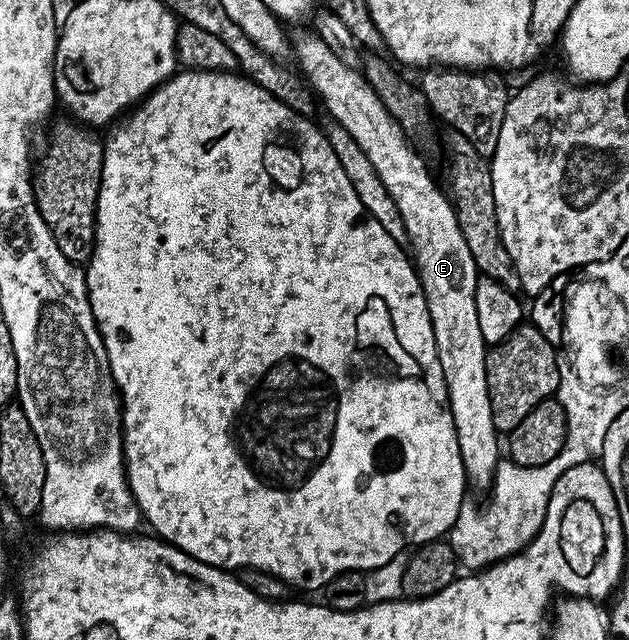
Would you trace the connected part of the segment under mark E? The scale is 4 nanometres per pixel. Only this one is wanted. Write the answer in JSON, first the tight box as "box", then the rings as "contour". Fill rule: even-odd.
{"box":[293,30,501,489],"contour":[[[307,30],[299,37],[294,37],[293,40],[293,56],[294,59],[299,59],[298,71],[306,80],[309,88],[316,97],[323,99],[323,104],[327,107],[327,112],[331,115],[330,119],[336,124],[340,124],[345,130],[349,130],[349,135],[353,137],[353,142],[357,142],[357,146],[361,146],[361,150],[365,150],[365,158],[369,158],[369,162],[373,165],[373,170],[377,170],[377,178],[381,178],[381,182],[385,182],[385,190],[389,190],[389,198],[393,198],[393,202],[397,202],[397,210],[401,214],[401,222],[405,222],[405,230],[407,231],[407,244],[409,245],[410,255],[413,257],[413,263],[419,274],[419,281],[423,287],[425,294],[425,302],[429,306],[429,318],[433,322],[433,338],[437,346],[437,358],[441,358],[441,370],[445,378],[445,386],[447,387],[447,397],[451,403],[451,413],[453,414],[453,426],[457,430],[457,446],[461,446],[461,462],[465,466],[465,474],[467,475],[467,483],[472,489],[485,488],[490,489],[494,482],[495,470],[501,461],[501,436],[495,431],[493,426],[493,406],[489,406],[489,382],[485,382],[485,362],[487,361],[487,350],[489,345],[485,338],[482,337],[480,329],[480,320],[477,319],[477,282],[480,278],[480,271],[475,267],[473,262],[473,254],[469,254],[469,242],[465,242],[465,234],[459,225],[459,219],[455,213],[455,205],[452,204],[450,195],[442,187],[441,189],[435,185],[435,180],[431,177],[431,172],[427,169],[427,164],[421,157],[415,153],[415,148],[412,141],[409,139],[403,127],[400,126],[393,118],[393,114],[389,114],[387,107],[381,102],[381,98],[373,90],[373,86],[358,69],[345,66],[345,62],[341,62],[341,58],[337,58],[337,54],[333,54],[333,50],[329,50],[329,46],[325,46],[325,42],[321,37],[316,36],[314,31]]]}

